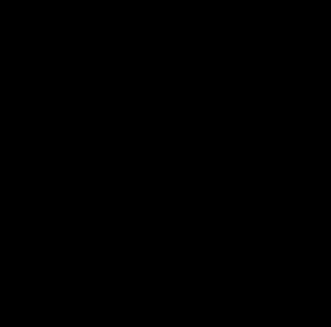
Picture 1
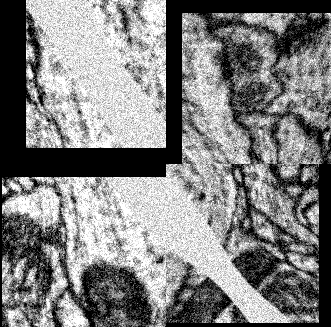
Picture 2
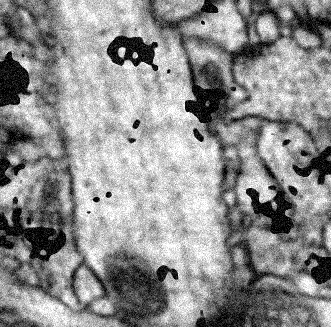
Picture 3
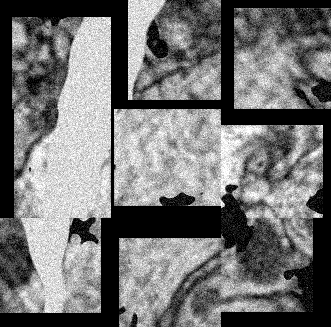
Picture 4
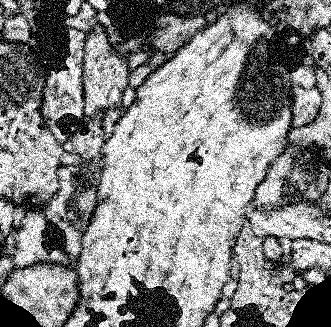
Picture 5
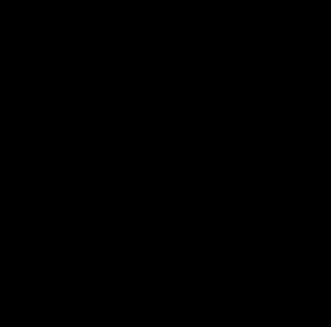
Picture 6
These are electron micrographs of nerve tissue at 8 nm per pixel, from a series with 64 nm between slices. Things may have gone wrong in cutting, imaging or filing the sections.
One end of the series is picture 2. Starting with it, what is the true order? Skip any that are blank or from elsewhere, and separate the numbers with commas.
2, 5, 3, 4

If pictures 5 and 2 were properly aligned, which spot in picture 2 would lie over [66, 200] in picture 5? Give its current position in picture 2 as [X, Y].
[259, 66]

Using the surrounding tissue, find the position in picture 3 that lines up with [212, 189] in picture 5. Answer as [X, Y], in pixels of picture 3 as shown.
[104, 173]

